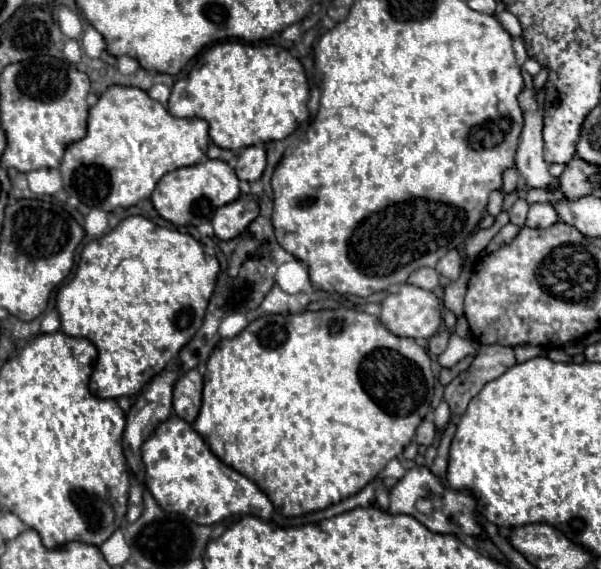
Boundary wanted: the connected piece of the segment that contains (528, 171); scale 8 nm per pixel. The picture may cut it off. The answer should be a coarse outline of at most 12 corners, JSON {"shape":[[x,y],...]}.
{"shape":[[531,88],[519,104],[525,128],[515,168],[529,188],[555,192],[543,160],[543,114]]}

